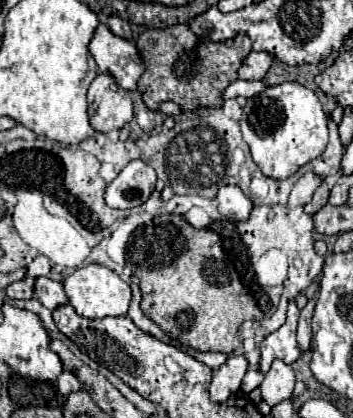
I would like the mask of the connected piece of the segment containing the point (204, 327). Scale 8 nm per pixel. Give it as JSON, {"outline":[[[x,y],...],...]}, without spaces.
{"outline":[[[159,215],[149,223],[139,225],[127,241],[127,267],[139,279],[141,287],[141,309],[157,323],[171,339],[197,351],[219,351],[233,353],[241,341],[237,335],[239,325],[245,319],[261,319],[263,313],[255,299],[245,291],[235,269],[229,269],[229,259],[221,247],[221,239],[215,231],[195,229],[181,215]]]}

